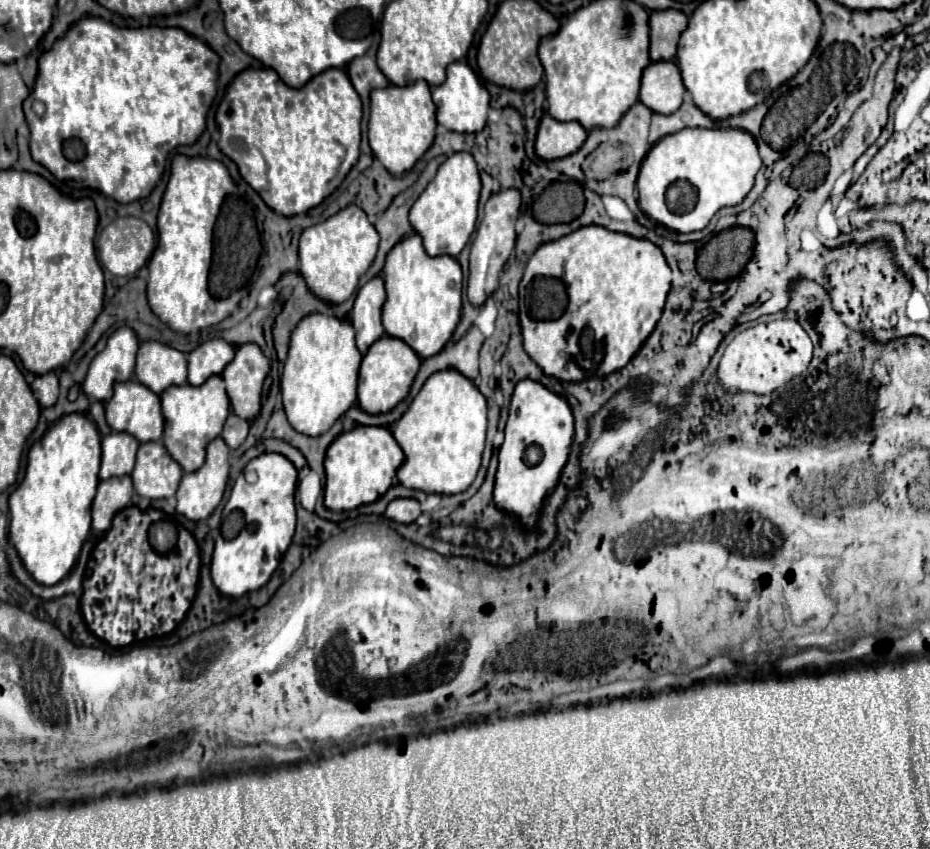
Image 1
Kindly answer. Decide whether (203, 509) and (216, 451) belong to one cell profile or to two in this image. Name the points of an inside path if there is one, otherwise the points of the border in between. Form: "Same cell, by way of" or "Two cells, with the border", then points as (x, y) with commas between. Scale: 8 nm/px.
Same cell, by way of (211, 481)

